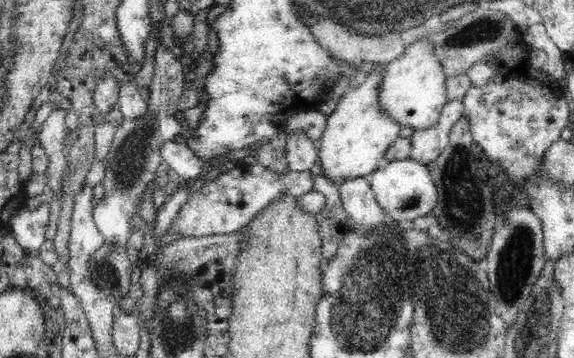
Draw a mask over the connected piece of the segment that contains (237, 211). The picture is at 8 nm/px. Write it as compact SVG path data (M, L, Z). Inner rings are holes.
M239 164L228 173L221 173L211 182L204 184L197 194L189 195L186 203L181 205L178 213L175 215L179 222L177 223L177 234L181 238L192 236L207 236L218 234L229 234L240 232L242 227L246 227L266 205L276 201L282 195L304 195L313 190L312 178L314 175L310 171L292 171L278 174L260 164L248 165Z

